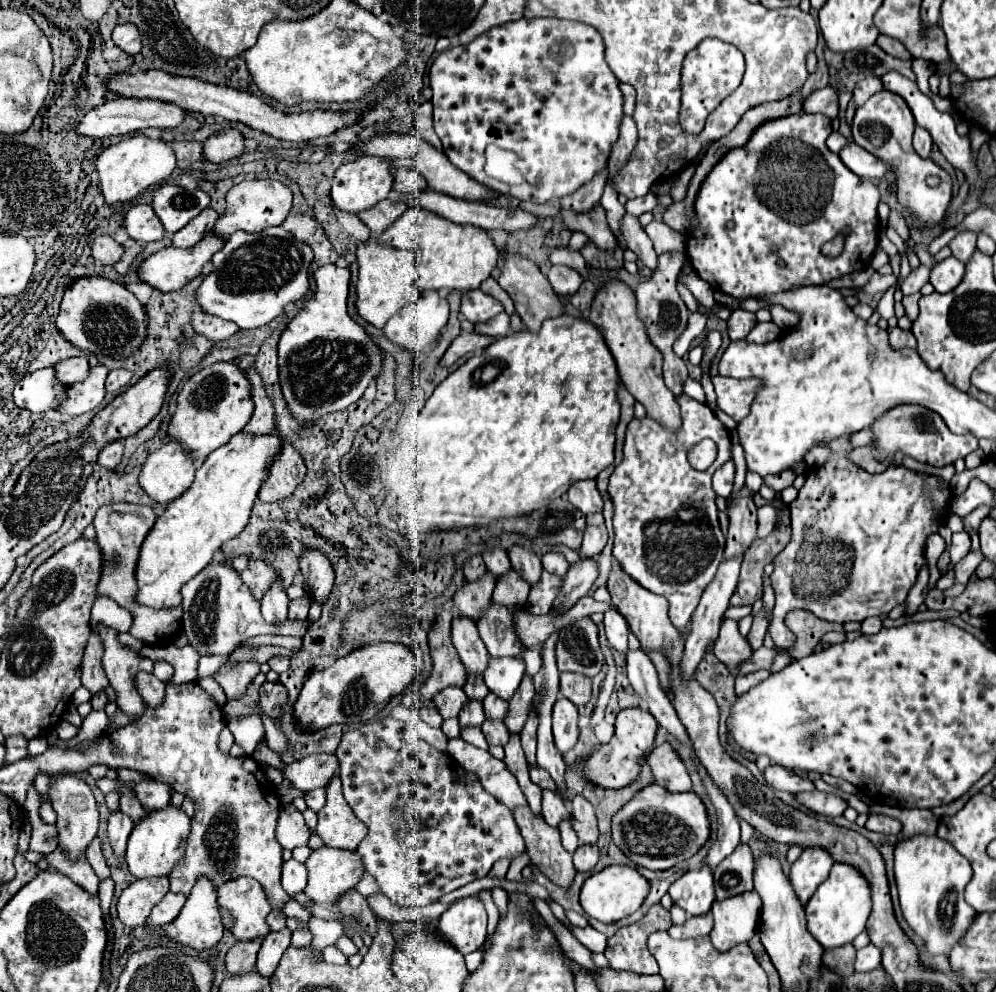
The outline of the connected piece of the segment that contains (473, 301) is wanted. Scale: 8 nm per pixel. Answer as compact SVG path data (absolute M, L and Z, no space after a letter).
M467 290L461 298L461 312L469 322L475 324L503 312L503 304L481 290Z

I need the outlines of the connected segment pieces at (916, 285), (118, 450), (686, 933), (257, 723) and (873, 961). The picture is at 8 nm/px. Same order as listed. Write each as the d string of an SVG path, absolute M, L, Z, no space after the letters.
M919 264L919 268L911 270L911 274L903 280L901 290L903 290L905 296L907 296L907 294L915 294L915 292L921 290L923 284L927 284L927 266Z
M113 442L101 450L99 464L109 470L115 470L121 464L121 458L123 458L123 442Z
M701 914L701 916L691 916L685 920L685 924L681 926L671 926L669 928L669 936L677 938L677 940L687 940L693 936L707 936L713 928L713 914Z
M243 714L235 716L227 722L229 730L235 736L235 742L239 742L245 748L245 756L251 756L259 738L263 736L263 722L259 714Z
M873 944L857 950L857 960L855 960L855 970L857 972L871 972L877 966L881 966L881 950Z

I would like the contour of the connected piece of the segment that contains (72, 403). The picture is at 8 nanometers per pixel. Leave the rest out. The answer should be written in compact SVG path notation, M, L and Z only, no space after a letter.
M97 364L89 370L89 376L83 382L71 384L67 388L65 400L57 406L57 412L65 416L79 416L97 408L105 396L105 378L109 370L103 364Z

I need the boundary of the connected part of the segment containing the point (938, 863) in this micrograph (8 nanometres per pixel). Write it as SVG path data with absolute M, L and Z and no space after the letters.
M927 834L911 836L895 846L895 880L903 916L909 926L925 940L933 956L949 954L977 914L963 898L965 886L971 880L969 860L961 856L949 840Z

